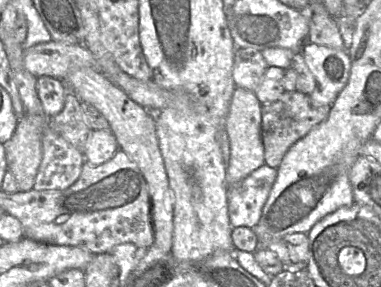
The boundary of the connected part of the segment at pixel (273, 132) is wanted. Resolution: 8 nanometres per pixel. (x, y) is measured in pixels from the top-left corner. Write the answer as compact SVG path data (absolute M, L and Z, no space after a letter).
M285 91L278 100L263 105L261 110L261 138L265 164L277 169L288 150L321 124L328 117L330 110L331 106L313 106L309 95L298 91Z

